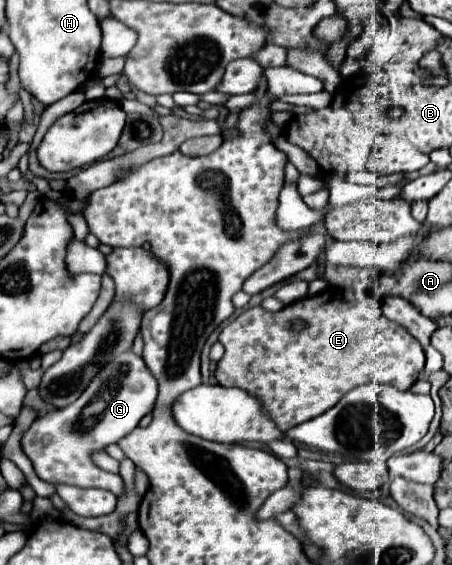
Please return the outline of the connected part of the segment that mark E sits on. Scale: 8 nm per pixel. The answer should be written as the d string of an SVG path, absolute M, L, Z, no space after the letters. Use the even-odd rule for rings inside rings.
M327 287L325 291L303 297L277 313L269 313L261 307L247 309L221 331L219 341L225 347L225 355L215 369L219 385L239 387L251 395L257 395L281 431L321 415L333 407L333 403L337 403L347 391L369 381L389 383L399 387L399 391L407 391L417 381L425 365L423 347L403 327L385 319L377 293L355 293L343 291L341 287ZM293 319L303 319L307 327L299 333L291 331L289 321Z

